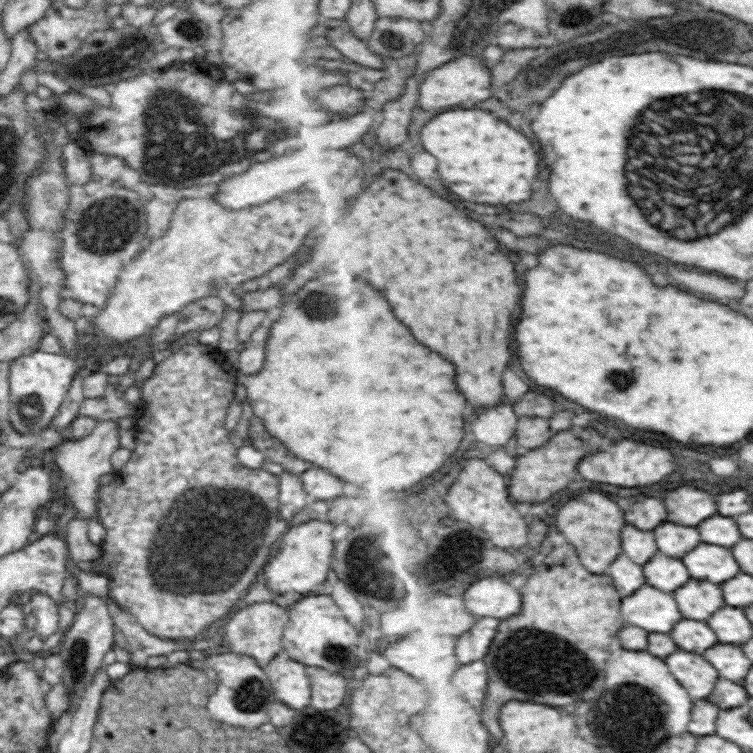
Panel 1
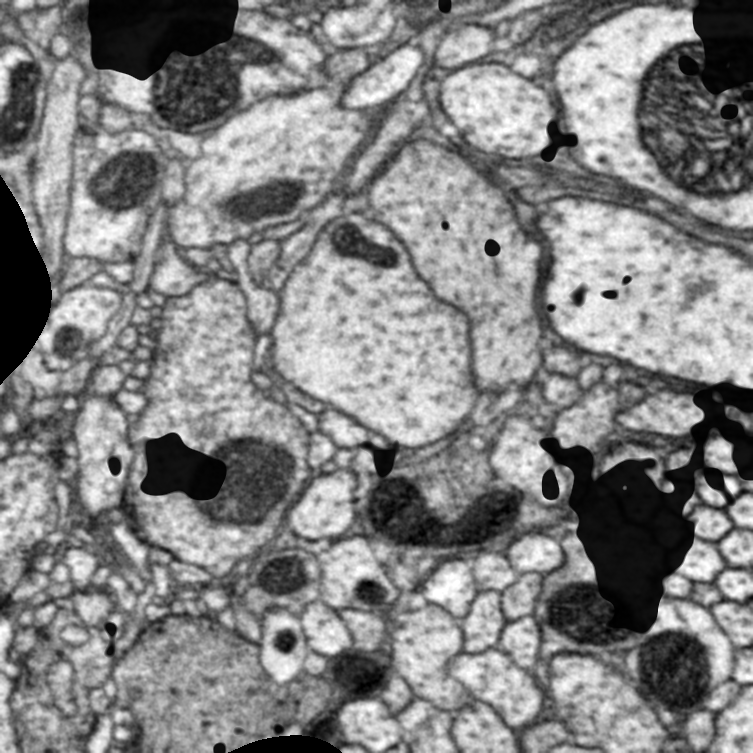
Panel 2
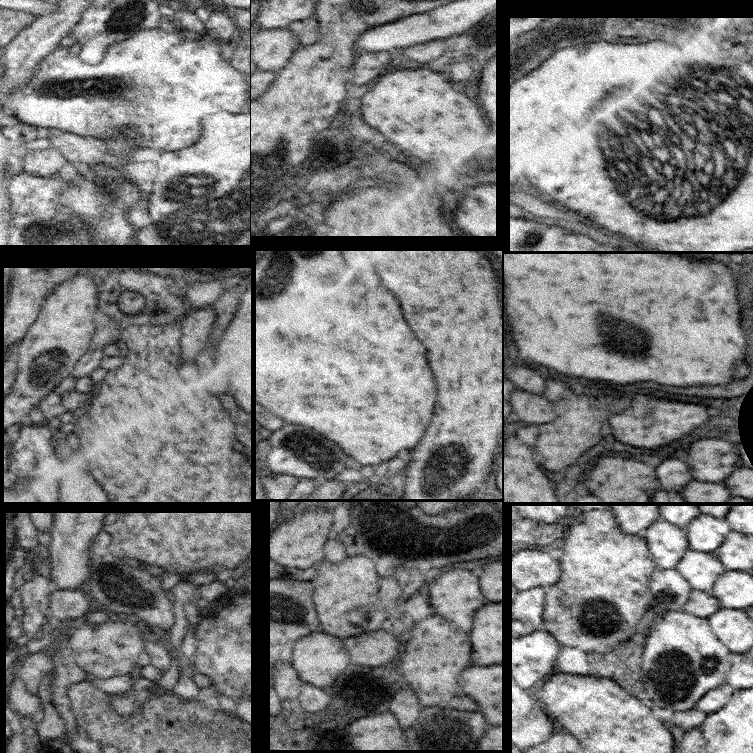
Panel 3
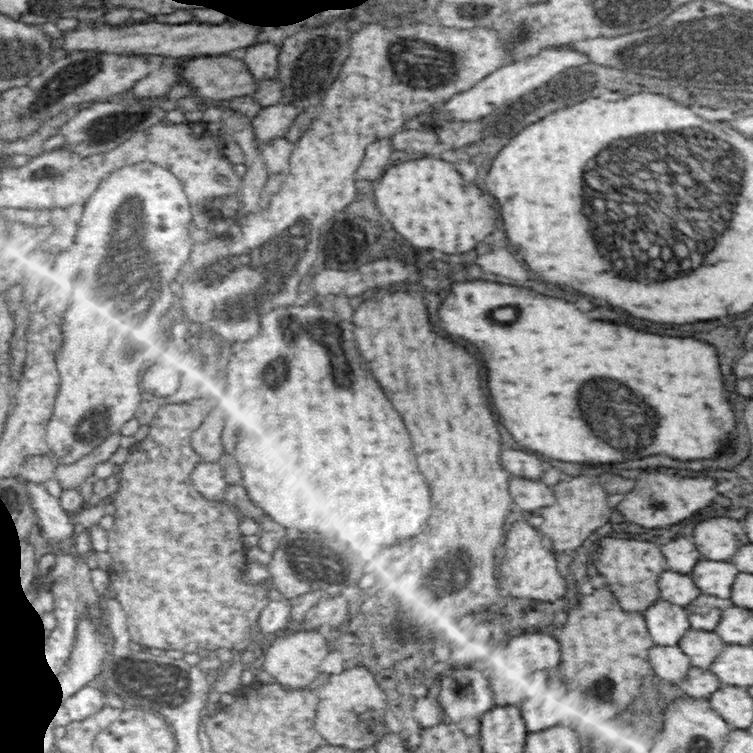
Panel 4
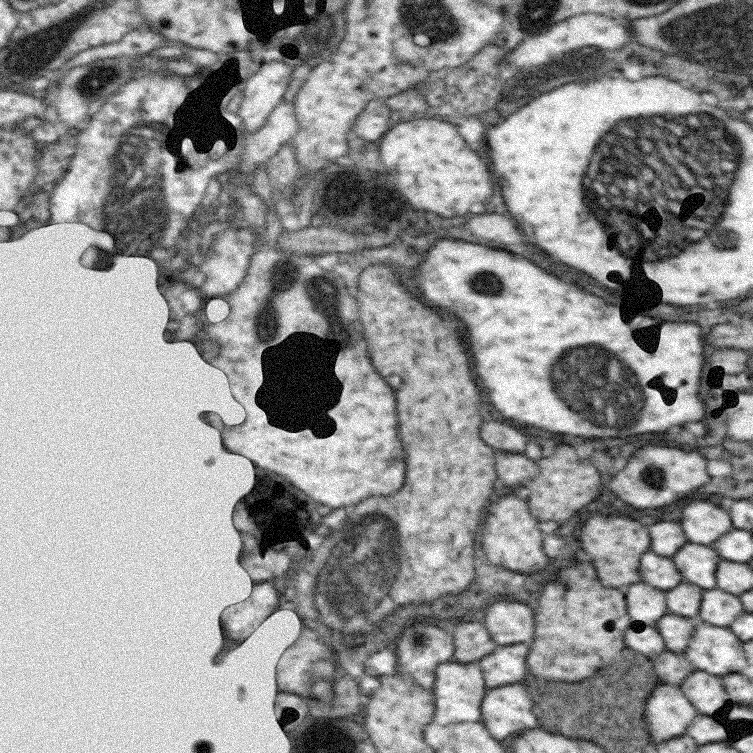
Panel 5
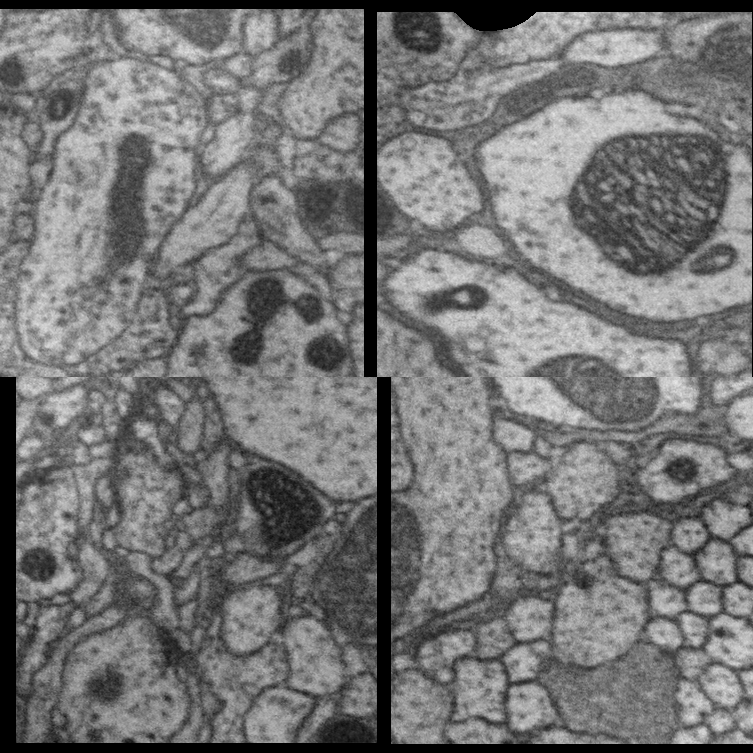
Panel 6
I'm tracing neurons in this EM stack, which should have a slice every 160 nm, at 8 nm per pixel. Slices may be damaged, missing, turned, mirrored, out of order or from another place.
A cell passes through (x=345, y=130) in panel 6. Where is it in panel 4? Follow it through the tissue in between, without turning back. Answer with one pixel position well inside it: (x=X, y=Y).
(x=377, y=160)

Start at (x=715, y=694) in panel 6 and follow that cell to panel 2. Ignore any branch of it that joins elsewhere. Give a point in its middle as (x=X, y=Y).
(x=742, y=626)

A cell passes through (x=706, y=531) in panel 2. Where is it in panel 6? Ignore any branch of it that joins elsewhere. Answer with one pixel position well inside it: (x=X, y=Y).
(x=703, y=598)

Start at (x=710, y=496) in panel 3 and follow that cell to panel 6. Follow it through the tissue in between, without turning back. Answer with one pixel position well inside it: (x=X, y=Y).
(x=716, y=562)

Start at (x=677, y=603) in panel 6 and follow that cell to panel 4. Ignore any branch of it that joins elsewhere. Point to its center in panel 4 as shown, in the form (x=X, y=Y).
(x=668, y=622)

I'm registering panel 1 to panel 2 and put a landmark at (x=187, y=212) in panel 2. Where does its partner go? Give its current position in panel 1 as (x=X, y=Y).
(x=162, y=273)

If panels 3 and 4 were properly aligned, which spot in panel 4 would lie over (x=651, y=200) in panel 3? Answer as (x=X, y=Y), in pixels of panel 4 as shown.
(x=639, y=259)

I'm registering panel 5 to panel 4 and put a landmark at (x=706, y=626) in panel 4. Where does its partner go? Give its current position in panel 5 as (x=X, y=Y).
(x=678, y=605)

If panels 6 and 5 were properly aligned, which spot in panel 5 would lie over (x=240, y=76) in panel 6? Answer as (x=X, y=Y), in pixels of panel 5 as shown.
(x=253, y=67)

